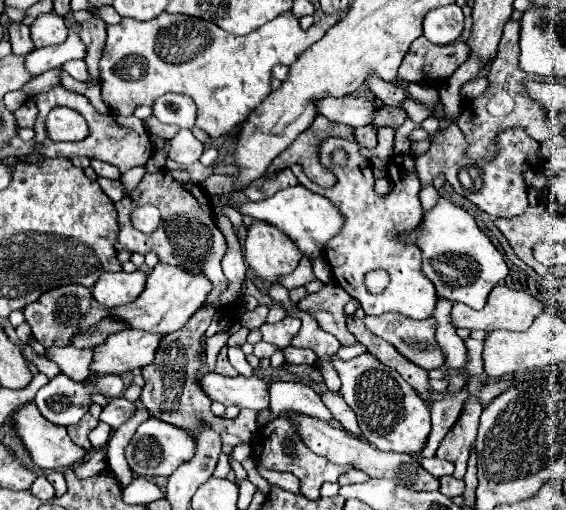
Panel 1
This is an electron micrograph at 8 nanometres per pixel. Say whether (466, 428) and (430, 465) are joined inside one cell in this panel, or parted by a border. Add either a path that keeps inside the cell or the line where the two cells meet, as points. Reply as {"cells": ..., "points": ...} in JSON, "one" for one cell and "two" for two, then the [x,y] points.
{"cells":"two","points":[[436,455],[438,458],[441,458],[442,460],[447,460],[455,466],[455,470],[452,475]]}

